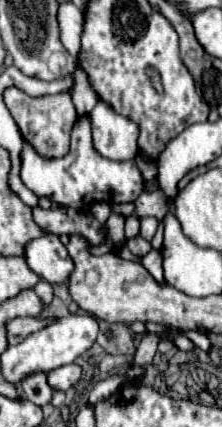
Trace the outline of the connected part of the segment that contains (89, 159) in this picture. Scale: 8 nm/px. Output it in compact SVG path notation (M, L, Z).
M87 116L75 122L71 132L71 150L63 158L41 158L33 150L33 146L25 142L21 152L21 180L39 198L47 196L59 206L73 206L79 210L89 208L95 200L109 202L109 204L135 202L137 196L143 192L143 184L145 184L135 160L115 162L95 152L91 144L91 126Z

